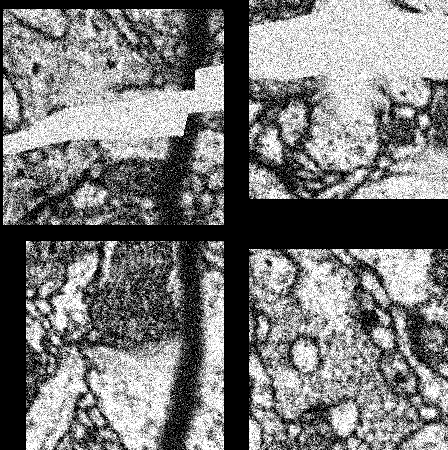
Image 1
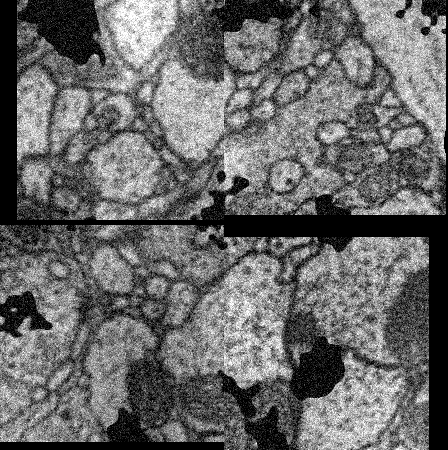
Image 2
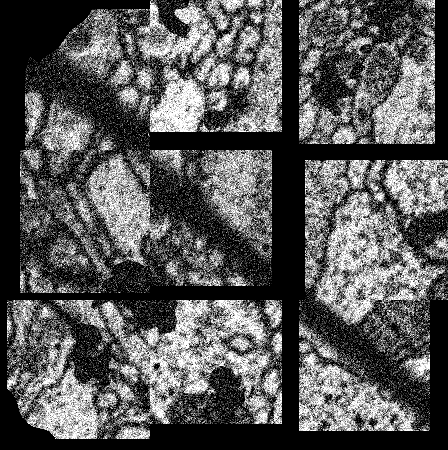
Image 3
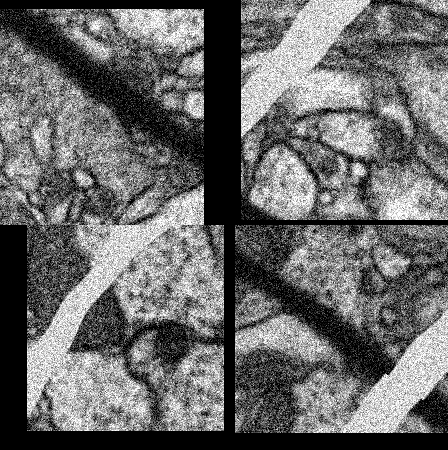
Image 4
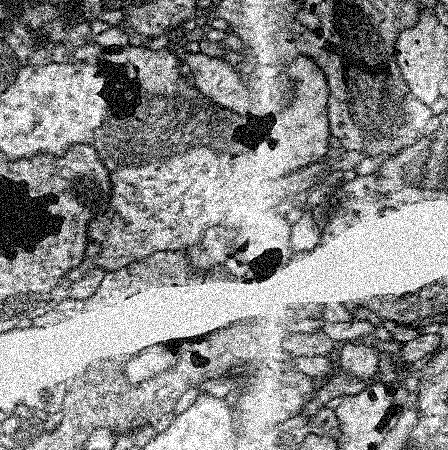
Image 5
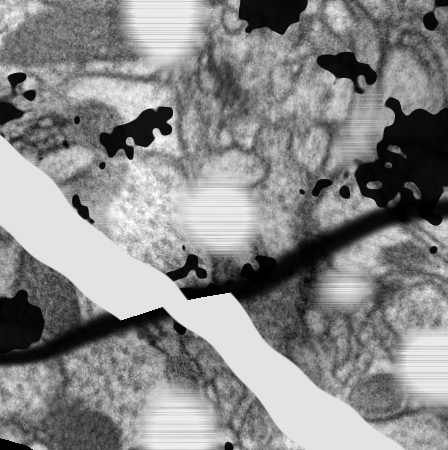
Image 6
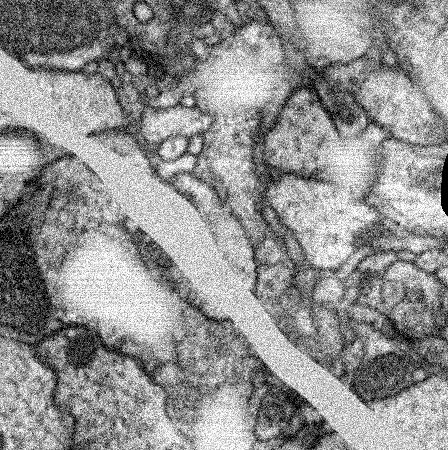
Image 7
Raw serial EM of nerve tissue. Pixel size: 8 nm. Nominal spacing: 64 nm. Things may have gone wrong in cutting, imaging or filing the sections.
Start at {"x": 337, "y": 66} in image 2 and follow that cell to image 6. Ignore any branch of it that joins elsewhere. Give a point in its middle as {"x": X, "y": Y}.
{"x": 265, "y": 313}

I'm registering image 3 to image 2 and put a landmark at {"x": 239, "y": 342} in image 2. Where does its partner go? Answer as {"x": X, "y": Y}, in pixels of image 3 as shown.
{"x": 378, "y": 281}

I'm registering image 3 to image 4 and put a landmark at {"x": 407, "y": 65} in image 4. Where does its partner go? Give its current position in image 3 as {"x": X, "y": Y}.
{"x": 59, "y": 171}

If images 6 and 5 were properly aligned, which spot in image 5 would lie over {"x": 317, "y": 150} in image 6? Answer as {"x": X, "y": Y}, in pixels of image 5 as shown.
{"x": 313, "y": 346}

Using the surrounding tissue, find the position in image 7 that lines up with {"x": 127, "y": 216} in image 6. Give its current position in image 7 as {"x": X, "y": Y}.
{"x": 60, "y": 231}

